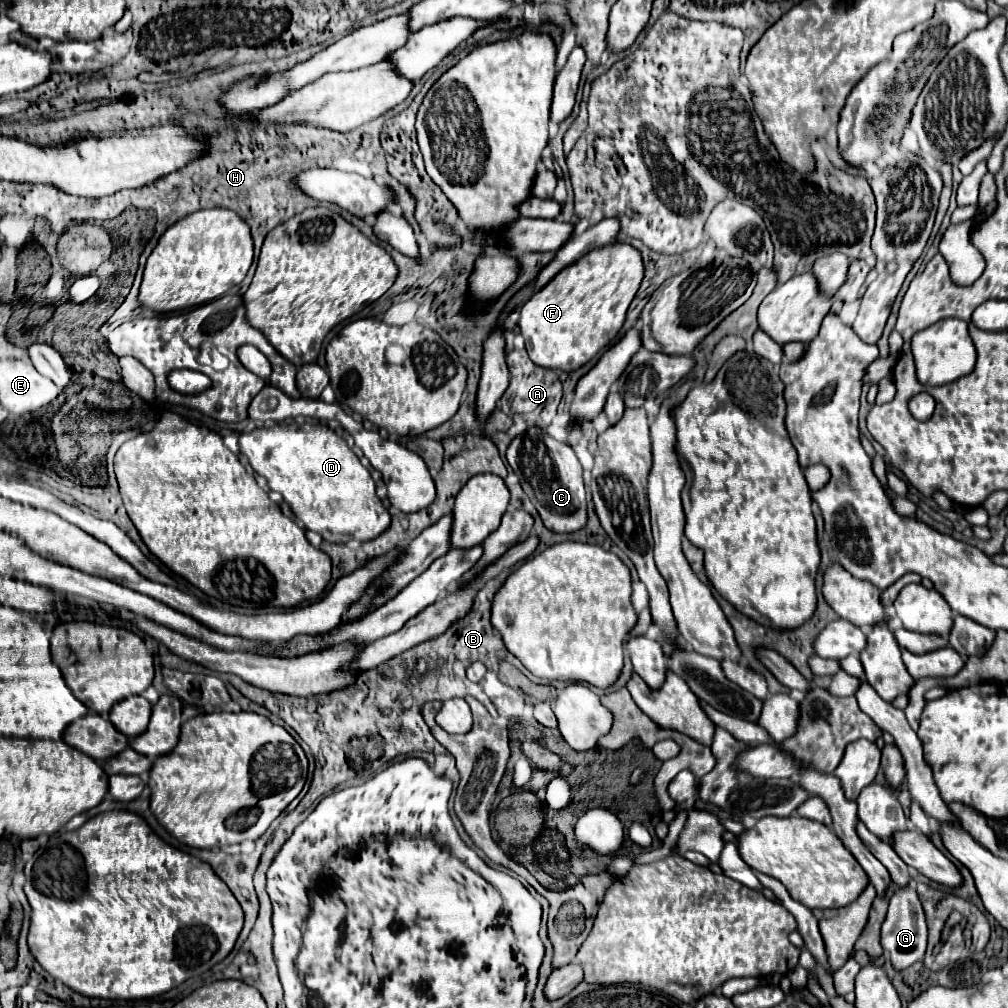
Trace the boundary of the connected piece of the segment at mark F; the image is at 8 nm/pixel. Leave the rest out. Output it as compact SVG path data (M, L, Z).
M611 243L583 255L575 265L561 269L551 283L539 289L529 301L519 307L519 331L525 337L525 347L533 363L541 367L559 367L563 371L575 371L591 361L609 341L619 333L625 321L629 303L633 301L643 279L641 253L627 243Z

